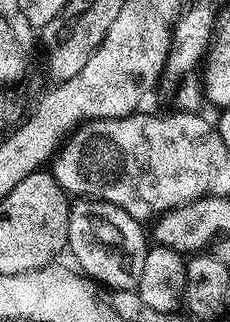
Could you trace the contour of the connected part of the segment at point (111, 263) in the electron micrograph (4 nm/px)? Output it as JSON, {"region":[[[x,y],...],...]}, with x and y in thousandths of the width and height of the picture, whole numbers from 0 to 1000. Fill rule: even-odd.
{"region":[[[352,615],[300,649],[296,780],[335,804],[330,829],[426,885],[461,882],[474,901],[587,901],[622,851],[622,801],[652,773],[630,758],[635,711],[626,720],[613,708],[617,686],[552,665],[552,652],[483,627]]]}

